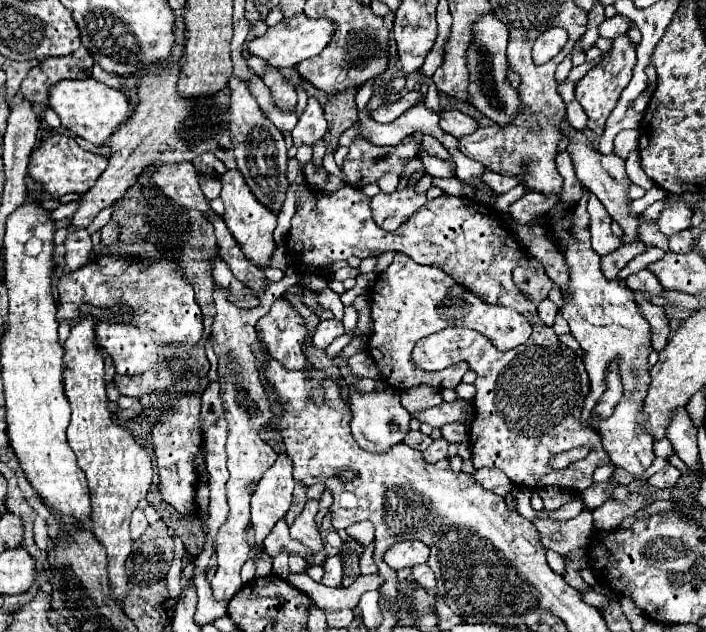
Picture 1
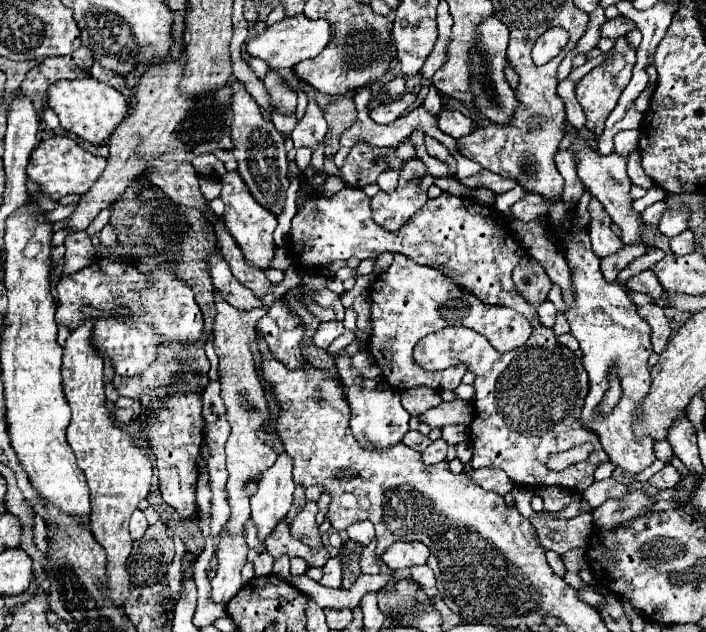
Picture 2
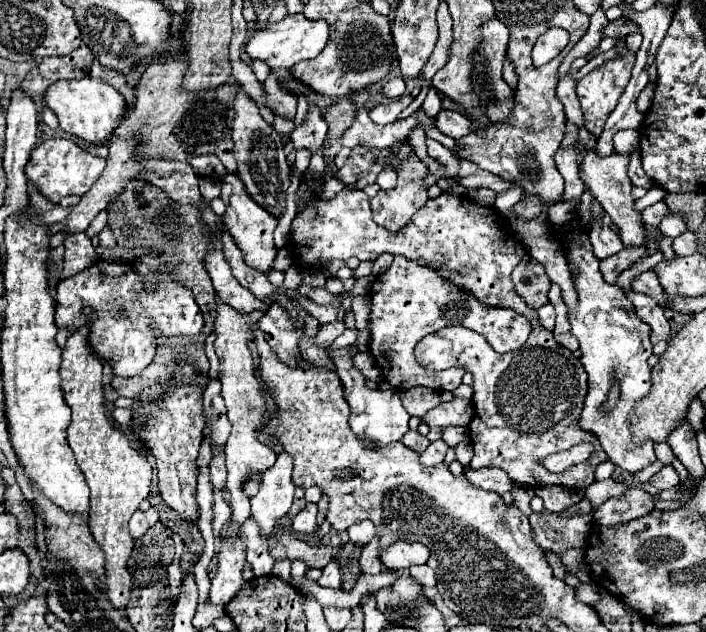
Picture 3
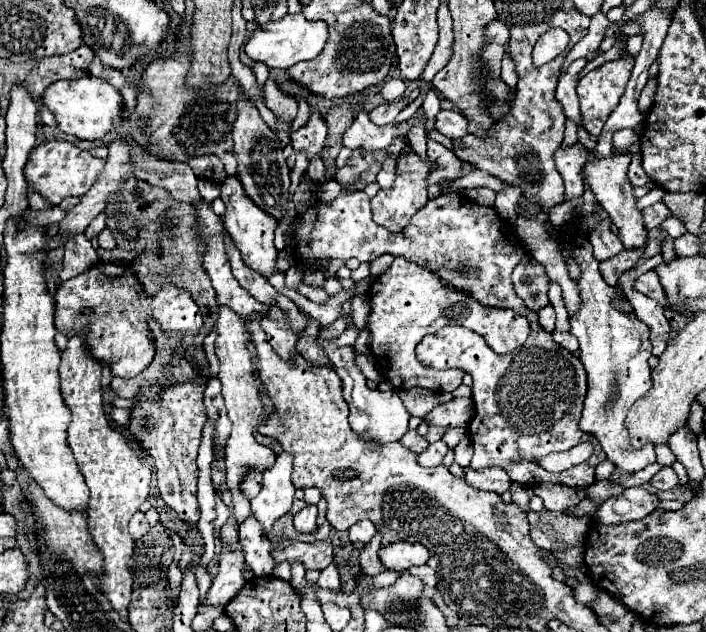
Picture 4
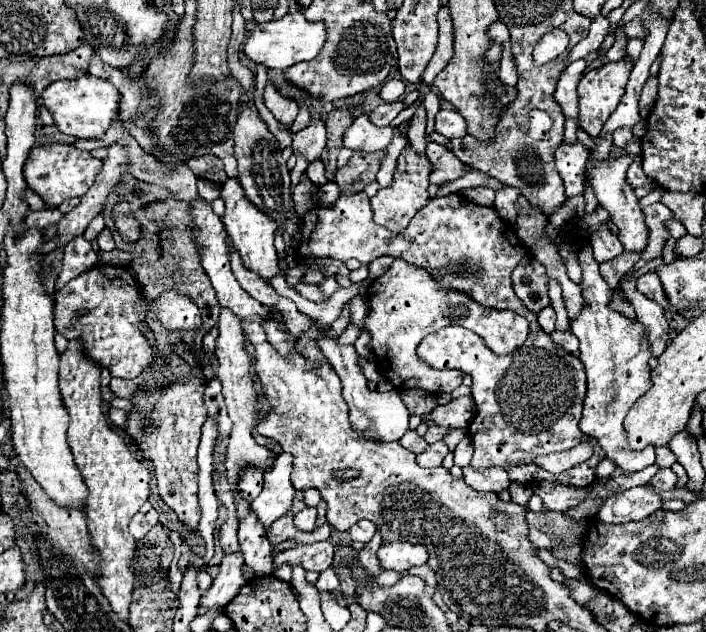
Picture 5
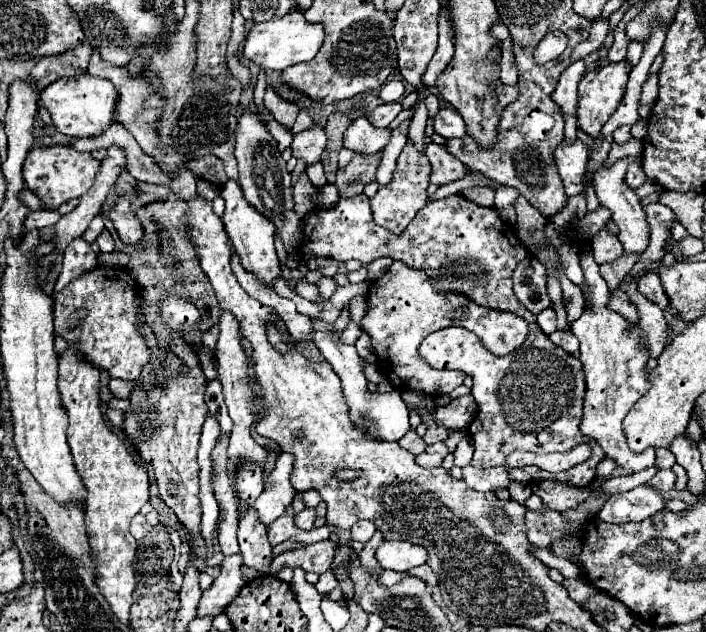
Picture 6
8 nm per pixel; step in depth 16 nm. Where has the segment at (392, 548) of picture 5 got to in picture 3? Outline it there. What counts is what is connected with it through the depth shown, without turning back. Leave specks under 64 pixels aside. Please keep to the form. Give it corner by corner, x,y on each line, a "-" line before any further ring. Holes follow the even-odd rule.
396,542
380,554
380,560
390,570
404,570
416,564
426,564
428,556
430,550
420,542

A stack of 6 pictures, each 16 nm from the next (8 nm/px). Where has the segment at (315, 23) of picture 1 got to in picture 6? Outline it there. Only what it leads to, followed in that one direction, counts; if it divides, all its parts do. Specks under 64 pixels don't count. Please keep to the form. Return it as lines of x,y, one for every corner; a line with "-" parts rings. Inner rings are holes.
288,12
282,18
272,18
268,22
256,24
244,42
242,52
248,60
252,60
258,66
264,66
268,70
284,70
298,62
312,60
322,48
324,38
326,38
326,32
322,24
306,22
302,12

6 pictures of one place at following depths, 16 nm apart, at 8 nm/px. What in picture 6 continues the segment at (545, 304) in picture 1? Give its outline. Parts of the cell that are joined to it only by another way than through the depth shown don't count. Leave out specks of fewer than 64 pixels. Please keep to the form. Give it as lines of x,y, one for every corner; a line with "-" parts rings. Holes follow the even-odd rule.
546,308
538,314
538,324
546,334
552,334
556,330
556,312
552,308

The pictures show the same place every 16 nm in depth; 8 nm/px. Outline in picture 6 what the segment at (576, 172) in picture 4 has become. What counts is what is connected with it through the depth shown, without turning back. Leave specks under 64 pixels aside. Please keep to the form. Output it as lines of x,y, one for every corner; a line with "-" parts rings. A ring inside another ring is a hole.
580,140
560,142
560,148
556,148
554,152
556,168
560,172
568,198
584,190
584,172
586,172
584,168
588,162
588,154
590,154
590,148

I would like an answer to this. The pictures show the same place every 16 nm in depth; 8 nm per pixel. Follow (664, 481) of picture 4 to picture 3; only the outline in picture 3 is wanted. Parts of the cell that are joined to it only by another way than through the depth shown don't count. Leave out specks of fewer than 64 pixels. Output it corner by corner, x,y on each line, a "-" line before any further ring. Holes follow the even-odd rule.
664,466
658,474
654,474
650,478
650,484
658,490
668,490
668,488
674,488
676,484
680,482
680,476
678,472
672,468
672,466

